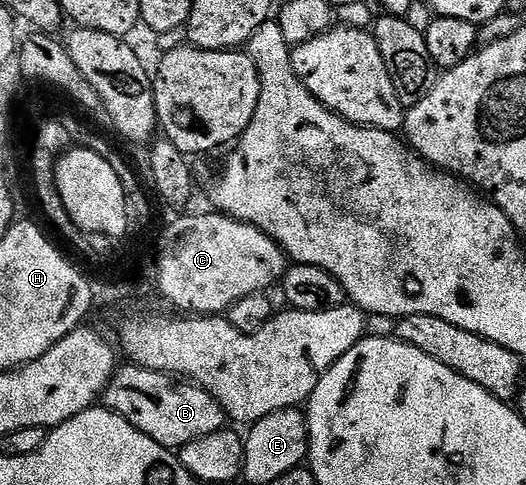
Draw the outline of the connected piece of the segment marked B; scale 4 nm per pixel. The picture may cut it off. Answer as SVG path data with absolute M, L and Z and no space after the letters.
M135 364L127 368L129 370L121 369L113 377L102 395L102 402L107 409L121 414L134 424L134 428L150 436L150 440L176 452L202 436L225 429L226 415L222 404L218 404L210 392L187 380L177 381L173 375L163 374L160 370L145 370Z

